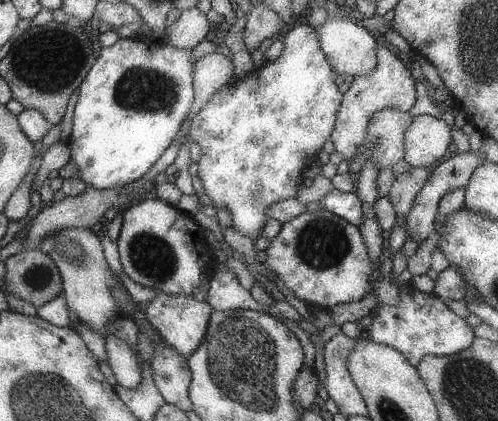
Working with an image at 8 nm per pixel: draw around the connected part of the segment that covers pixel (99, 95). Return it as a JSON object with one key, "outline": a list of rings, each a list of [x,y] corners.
{"outline":[[[119,38],[111,46],[102,47],[79,86],[72,128],[66,139],[70,162],[64,173],[80,178],[95,189],[120,188],[141,178],[156,162],[156,158],[170,146],[175,132],[192,106],[192,73],[198,58],[196,50],[178,49],[167,41],[162,46],[156,42],[138,42],[138,38]]]}

